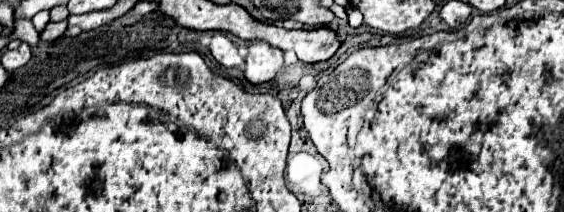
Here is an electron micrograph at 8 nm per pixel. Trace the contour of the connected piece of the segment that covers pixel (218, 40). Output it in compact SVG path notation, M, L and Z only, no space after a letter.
M215 33L211 37L209 51L215 57L215 61L219 65L223 65L223 67L239 67L239 69L243 69L243 65L245 65L239 49L223 33Z

